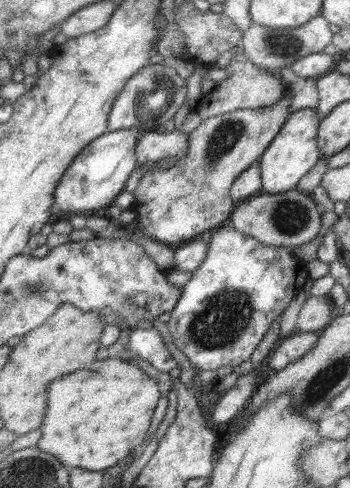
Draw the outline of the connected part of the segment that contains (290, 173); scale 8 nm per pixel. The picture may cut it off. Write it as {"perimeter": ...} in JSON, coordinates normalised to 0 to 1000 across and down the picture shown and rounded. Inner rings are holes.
{"perimeter":[[[889,221],[834,227],[791,277],[769,291],[737,326],[746,395],[786,398],[840,389],[854,367],[906,334],[917,314],[903,295],[911,240]]]}

